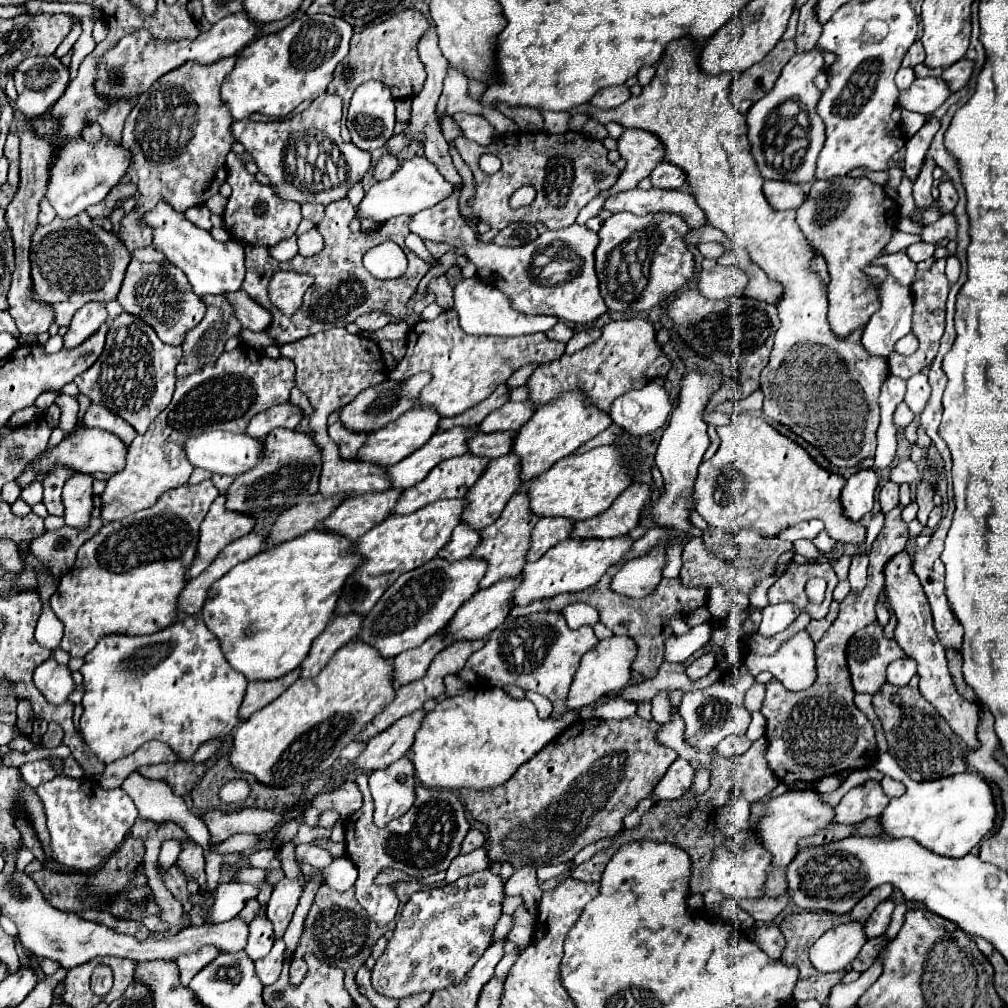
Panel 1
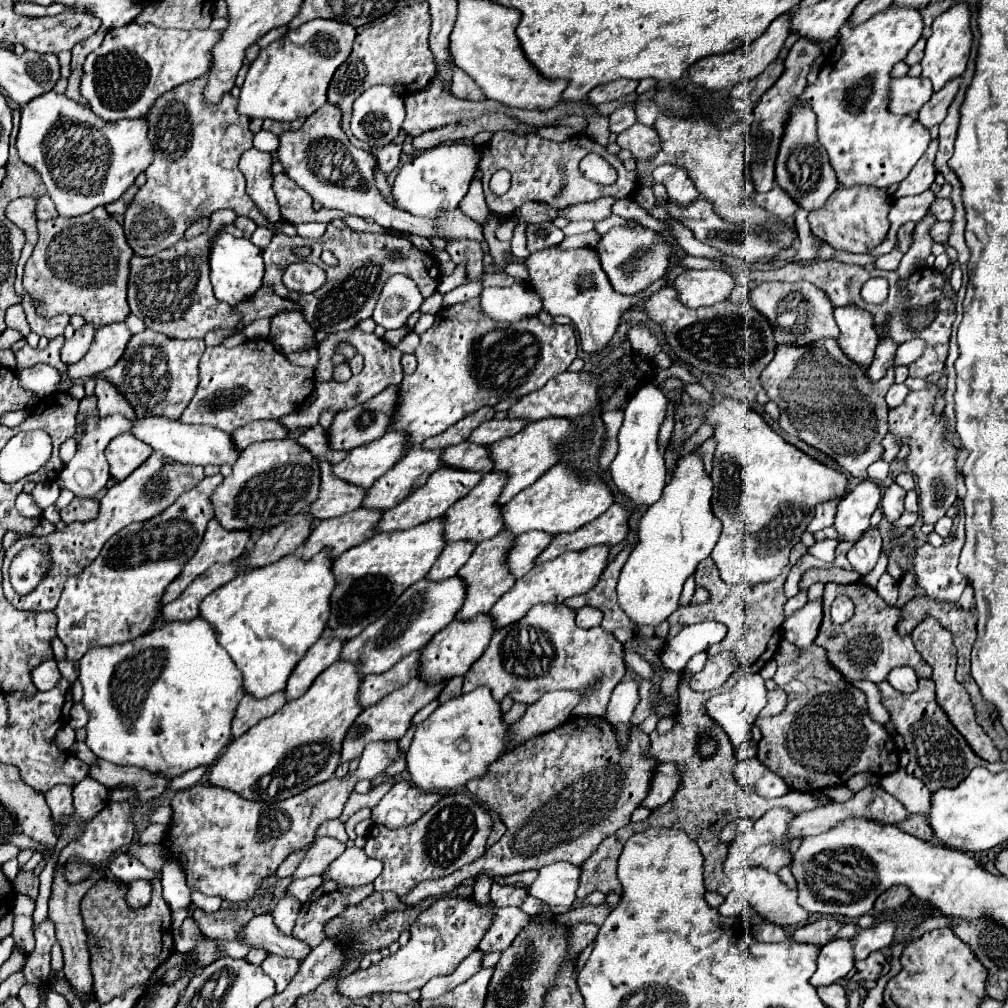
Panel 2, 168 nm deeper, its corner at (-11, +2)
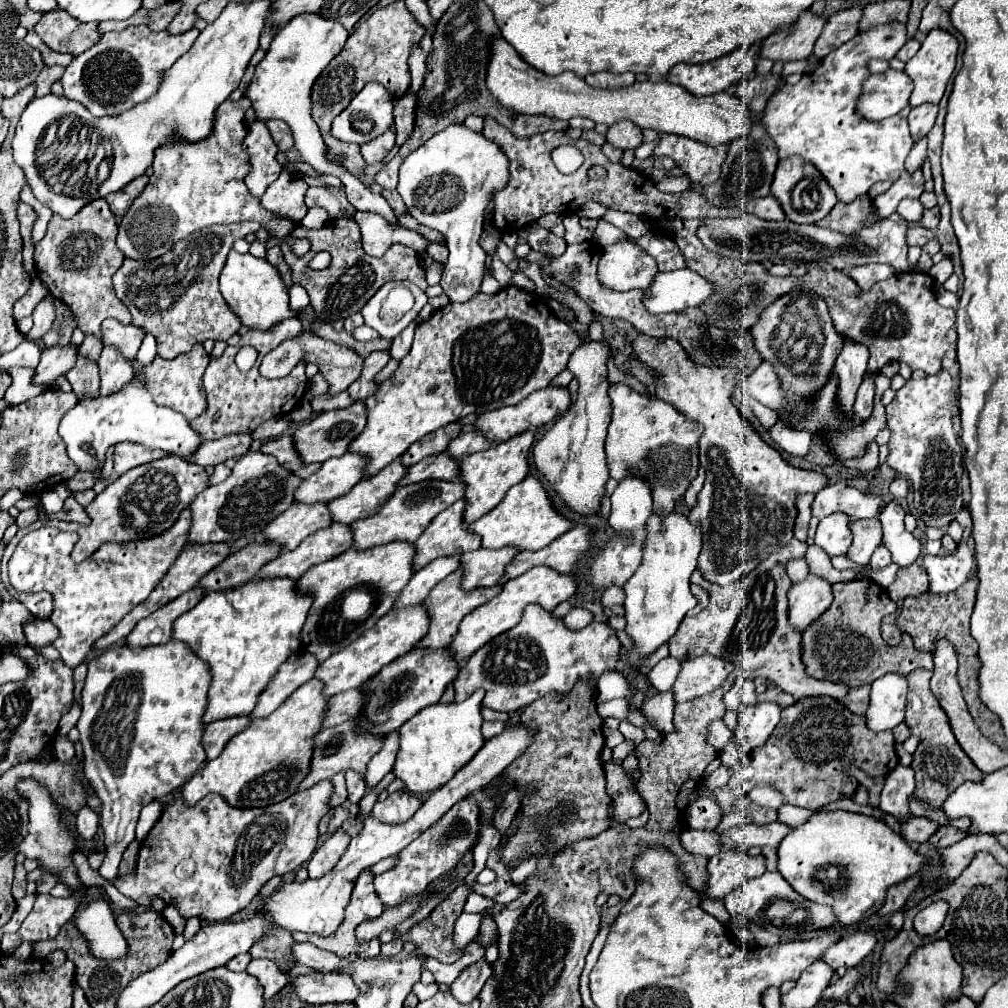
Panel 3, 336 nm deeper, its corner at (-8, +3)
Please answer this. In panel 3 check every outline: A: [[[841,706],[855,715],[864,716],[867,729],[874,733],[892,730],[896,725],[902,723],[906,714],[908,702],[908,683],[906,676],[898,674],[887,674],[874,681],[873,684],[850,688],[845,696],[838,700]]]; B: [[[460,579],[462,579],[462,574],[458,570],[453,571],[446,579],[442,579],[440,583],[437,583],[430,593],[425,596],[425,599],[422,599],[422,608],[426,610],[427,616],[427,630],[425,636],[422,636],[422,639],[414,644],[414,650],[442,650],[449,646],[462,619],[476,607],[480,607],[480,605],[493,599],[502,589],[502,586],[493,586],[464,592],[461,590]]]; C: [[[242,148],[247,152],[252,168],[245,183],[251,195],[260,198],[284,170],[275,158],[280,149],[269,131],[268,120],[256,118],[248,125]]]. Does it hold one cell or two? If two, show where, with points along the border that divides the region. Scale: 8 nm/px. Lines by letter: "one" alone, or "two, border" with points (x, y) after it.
A: two, border (870, 684), (868, 705), (865, 708), (864, 715)
B: one
C: one

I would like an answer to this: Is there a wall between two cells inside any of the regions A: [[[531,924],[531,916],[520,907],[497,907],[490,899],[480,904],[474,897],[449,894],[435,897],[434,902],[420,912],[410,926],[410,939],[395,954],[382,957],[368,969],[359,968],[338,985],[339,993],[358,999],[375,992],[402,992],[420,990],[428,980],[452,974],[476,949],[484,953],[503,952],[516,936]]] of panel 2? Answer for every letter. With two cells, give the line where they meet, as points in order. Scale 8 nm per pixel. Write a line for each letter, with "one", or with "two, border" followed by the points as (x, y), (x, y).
A: two, border (497, 907), (495, 918), (480, 940), (479, 948)

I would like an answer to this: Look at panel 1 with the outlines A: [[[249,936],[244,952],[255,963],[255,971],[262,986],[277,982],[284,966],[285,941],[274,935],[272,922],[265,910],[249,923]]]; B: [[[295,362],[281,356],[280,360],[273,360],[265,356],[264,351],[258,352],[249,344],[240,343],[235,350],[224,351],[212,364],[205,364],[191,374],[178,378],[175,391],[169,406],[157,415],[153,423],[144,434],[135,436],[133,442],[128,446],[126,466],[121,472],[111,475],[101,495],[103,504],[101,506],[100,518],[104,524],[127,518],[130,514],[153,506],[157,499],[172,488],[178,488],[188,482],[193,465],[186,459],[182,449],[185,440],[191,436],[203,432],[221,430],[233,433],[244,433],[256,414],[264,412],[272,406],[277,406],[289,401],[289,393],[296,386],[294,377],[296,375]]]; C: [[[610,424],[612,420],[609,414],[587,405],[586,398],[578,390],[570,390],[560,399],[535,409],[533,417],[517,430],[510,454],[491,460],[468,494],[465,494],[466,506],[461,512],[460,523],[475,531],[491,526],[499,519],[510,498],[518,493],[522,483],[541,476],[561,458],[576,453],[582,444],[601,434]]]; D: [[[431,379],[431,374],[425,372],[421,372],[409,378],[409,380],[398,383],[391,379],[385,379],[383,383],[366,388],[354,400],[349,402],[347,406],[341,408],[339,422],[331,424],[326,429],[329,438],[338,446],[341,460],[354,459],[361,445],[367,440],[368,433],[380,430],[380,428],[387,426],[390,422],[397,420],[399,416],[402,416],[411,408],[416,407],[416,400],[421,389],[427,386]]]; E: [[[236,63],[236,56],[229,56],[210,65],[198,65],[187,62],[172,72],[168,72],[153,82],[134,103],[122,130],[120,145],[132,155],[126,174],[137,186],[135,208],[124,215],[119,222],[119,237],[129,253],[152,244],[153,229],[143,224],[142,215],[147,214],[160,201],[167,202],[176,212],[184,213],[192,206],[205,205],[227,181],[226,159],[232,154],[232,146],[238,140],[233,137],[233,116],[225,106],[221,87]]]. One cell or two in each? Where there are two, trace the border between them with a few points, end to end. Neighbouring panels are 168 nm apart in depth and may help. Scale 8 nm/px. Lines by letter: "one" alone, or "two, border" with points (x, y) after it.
A: two, border (277, 936), (270, 950), (254, 962)
B: one
C: two, border (510, 453), (512, 452), (518, 458), (521, 483)
D: two, border (339, 421), (347, 429), (359, 433), (367, 433)
E: one

